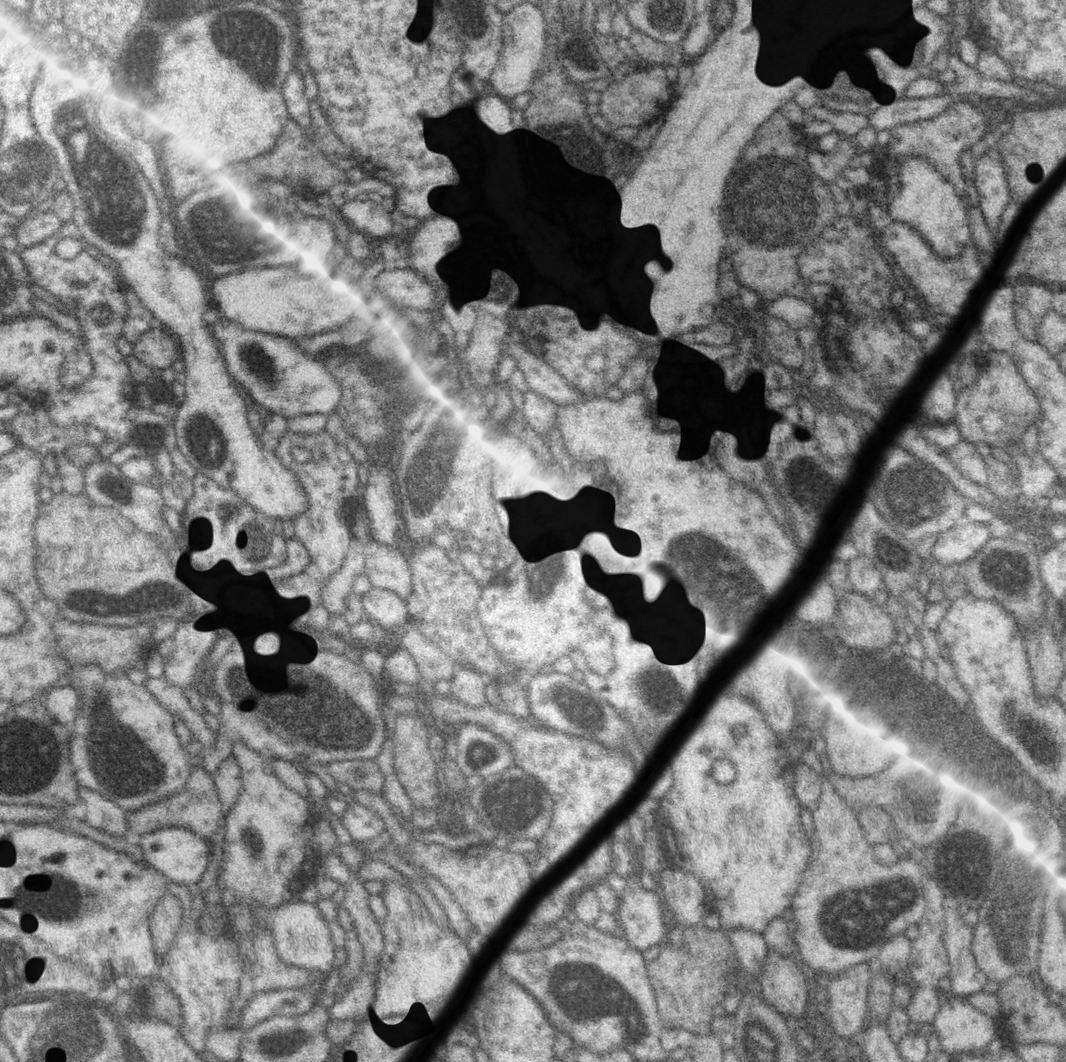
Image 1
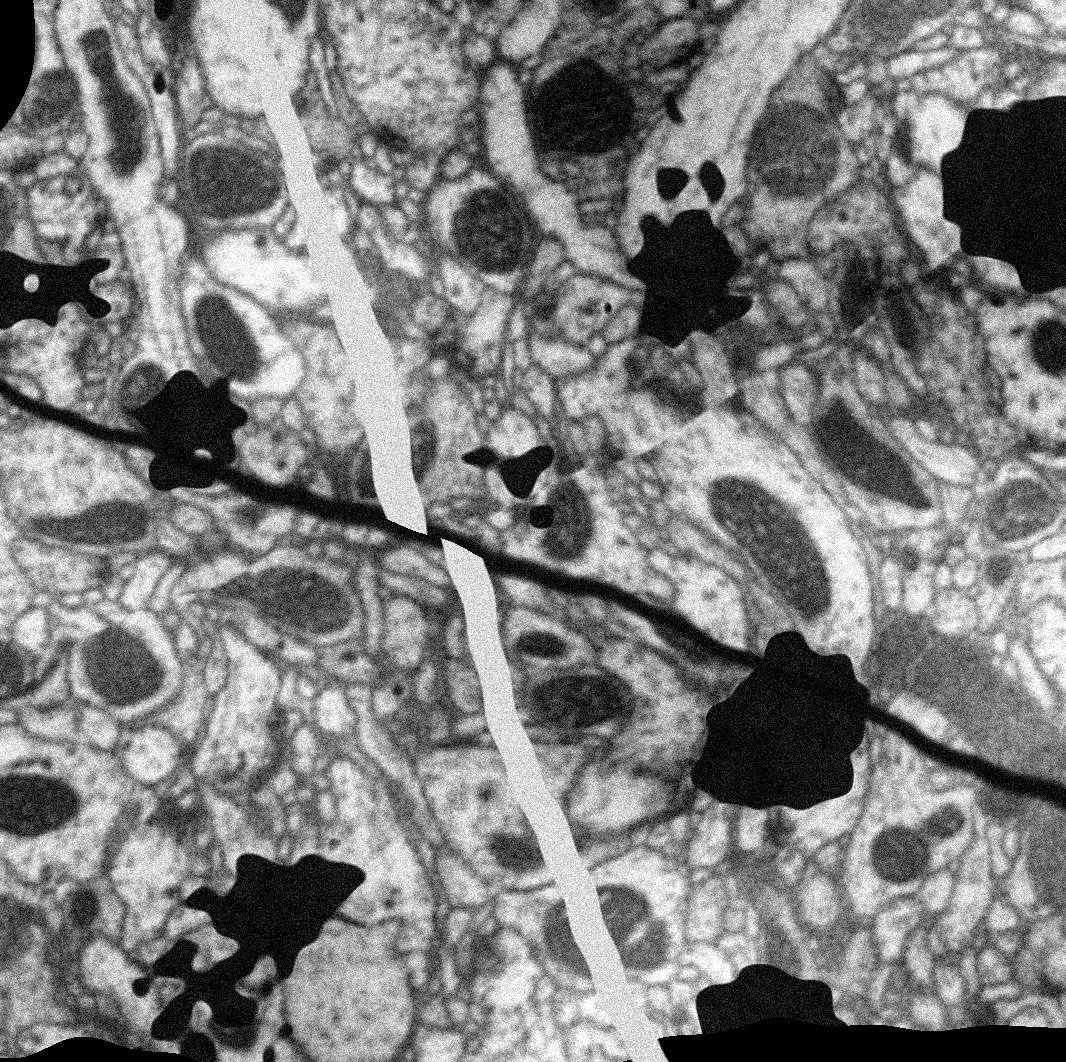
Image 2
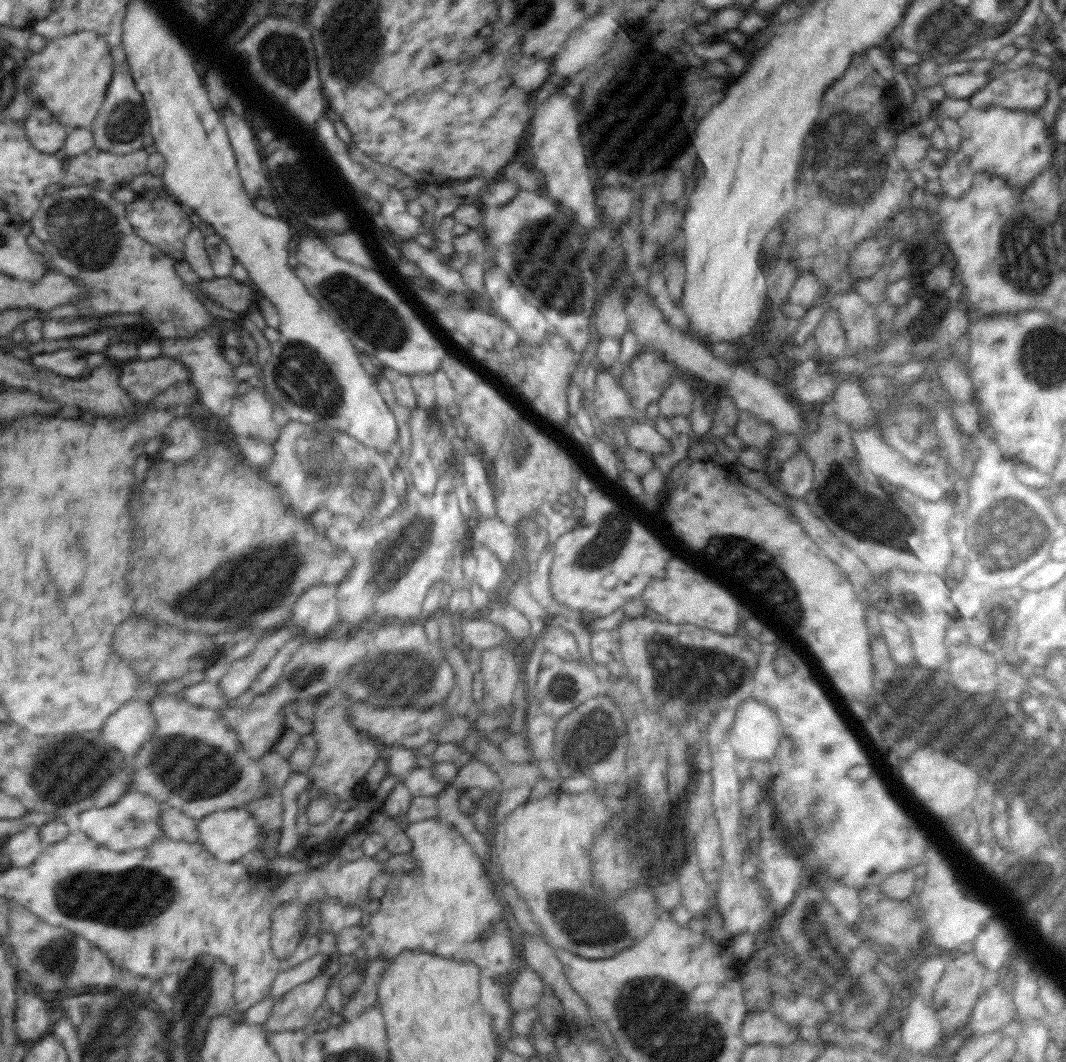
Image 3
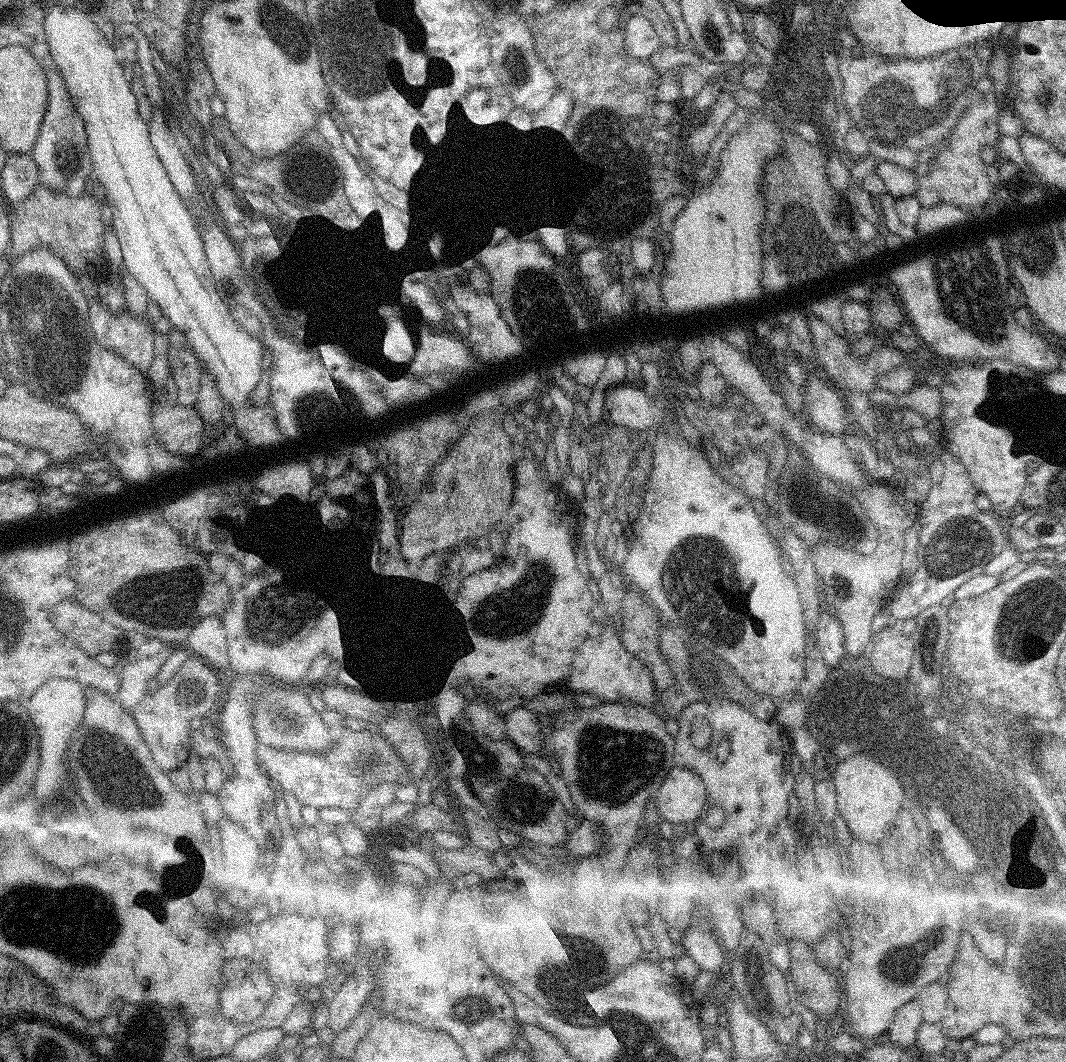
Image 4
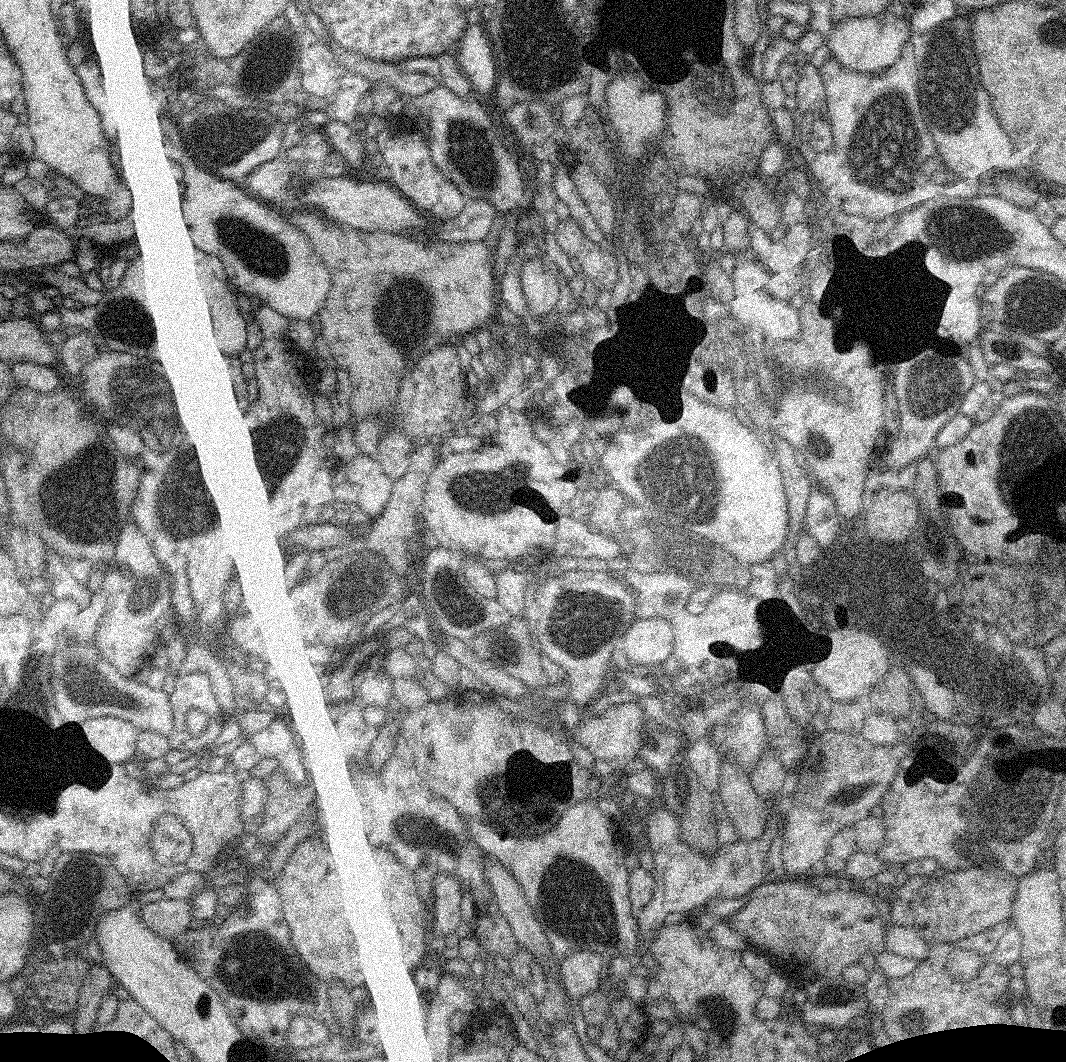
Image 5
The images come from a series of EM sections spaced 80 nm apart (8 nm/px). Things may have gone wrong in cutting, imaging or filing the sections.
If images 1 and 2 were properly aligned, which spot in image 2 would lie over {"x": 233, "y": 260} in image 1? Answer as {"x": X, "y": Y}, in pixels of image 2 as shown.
{"x": 218, "y": 211}

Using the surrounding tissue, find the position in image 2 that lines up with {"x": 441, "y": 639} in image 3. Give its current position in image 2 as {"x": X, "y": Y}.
{"x": 333, "y": 574}

